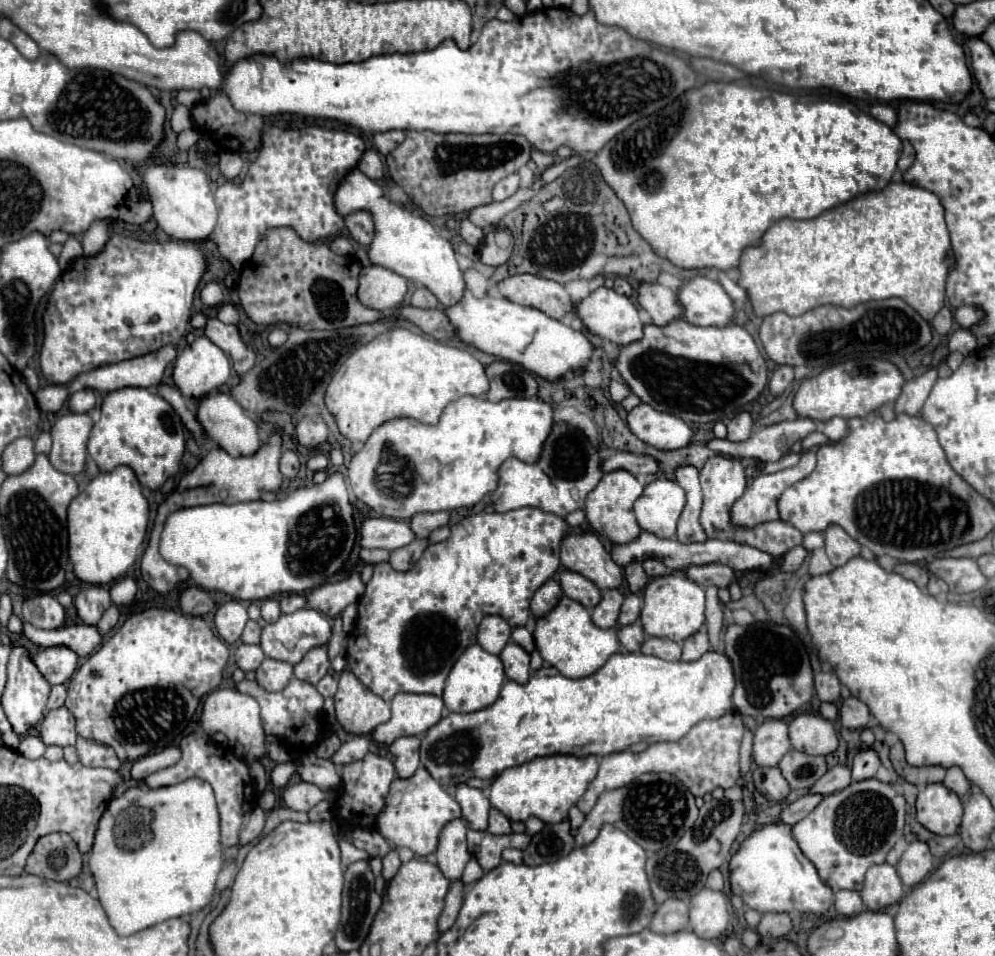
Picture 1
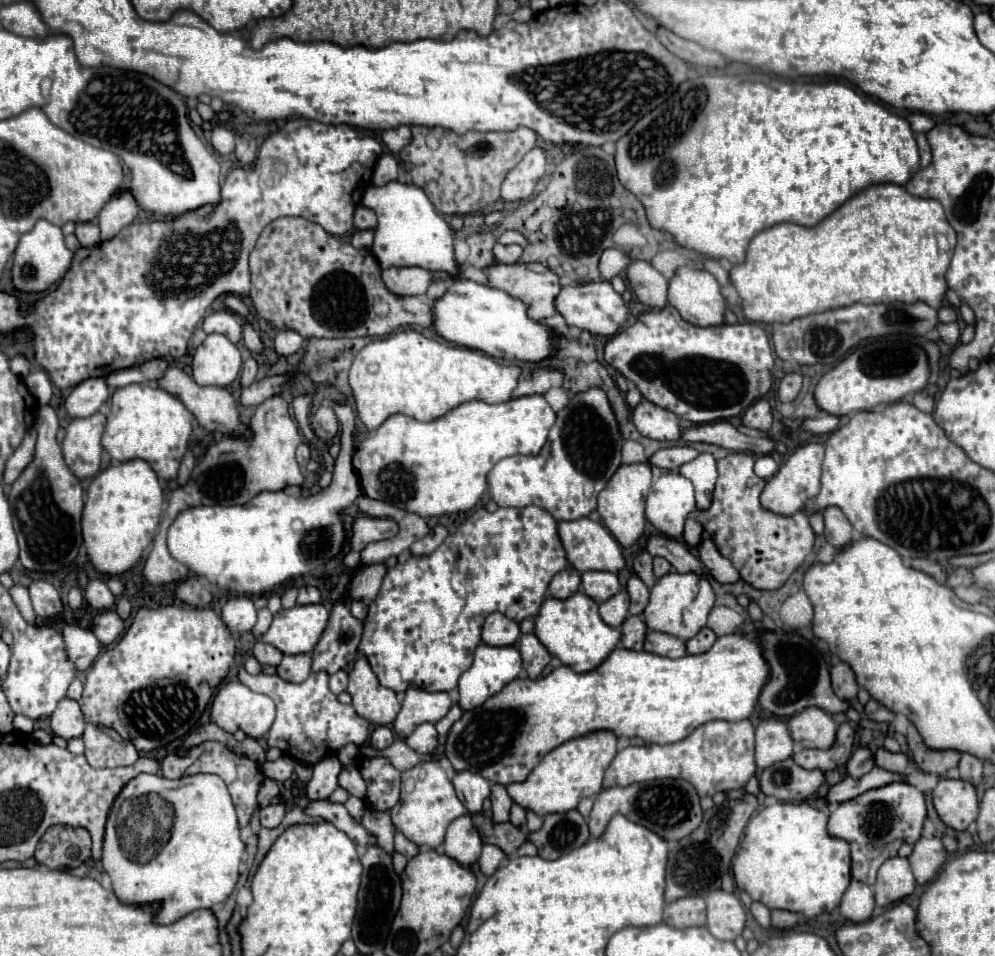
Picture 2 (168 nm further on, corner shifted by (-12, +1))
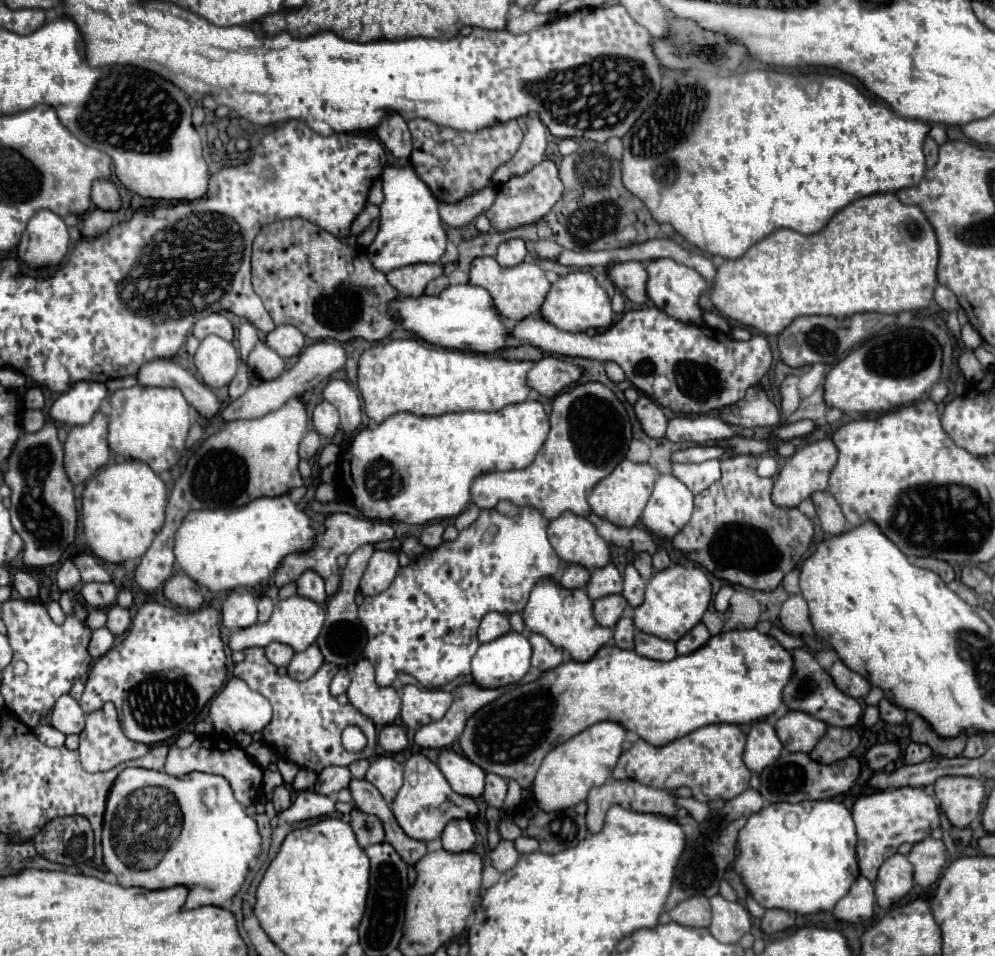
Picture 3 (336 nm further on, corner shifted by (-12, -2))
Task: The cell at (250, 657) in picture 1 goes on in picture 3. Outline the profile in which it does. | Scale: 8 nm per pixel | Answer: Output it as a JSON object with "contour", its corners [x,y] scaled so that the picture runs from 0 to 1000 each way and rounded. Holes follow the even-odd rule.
{"contour":[[[271,673],[265,681],[267,681],[269,691],[271,691],[273,696],[277,696],[277,698],[287,698],[287,696],[291,694],[291,689],[295,687],[293,677],[289,677],[289,675],[285,675],[285,673]]]}

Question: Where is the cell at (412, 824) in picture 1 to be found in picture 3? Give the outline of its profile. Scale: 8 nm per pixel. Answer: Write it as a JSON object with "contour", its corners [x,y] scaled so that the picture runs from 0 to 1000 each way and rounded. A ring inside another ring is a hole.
{"contour":[[[414,790],[414,794],[408,796],[408,804],[410,800],[414,800],[414,806],[418,809],[418,813],[416,817],[412,819],[408,817],[404,821],[402,829],[398,832],[398,838],[394,840],[396,855],[410,876],[430,882],[444,873],[444,867],[448,865],[452,857],[476,857],[480,853],[478,838],[456,829],[448,813],[442,809],[442,804],[432,794],[428,794],[426,790]]]}

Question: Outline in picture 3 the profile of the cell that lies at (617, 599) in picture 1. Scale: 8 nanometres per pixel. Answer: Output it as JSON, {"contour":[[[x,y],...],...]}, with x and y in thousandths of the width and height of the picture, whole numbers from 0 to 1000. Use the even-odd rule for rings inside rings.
{"contour":[[[611,622],[597,629],[597,645],[601,654],[605,656],[617,656],[619,650],[625,645],[625,639],[629,635],[629,627],[625,622]]]}

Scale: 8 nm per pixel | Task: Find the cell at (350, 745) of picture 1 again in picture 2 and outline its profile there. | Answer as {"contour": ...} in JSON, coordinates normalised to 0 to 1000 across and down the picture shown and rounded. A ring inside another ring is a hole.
{"contour":[[[378,759],[374,770],[372,770],[372,778],[376,782],[390,782],[396,776],[396,766],[392,759]]]}

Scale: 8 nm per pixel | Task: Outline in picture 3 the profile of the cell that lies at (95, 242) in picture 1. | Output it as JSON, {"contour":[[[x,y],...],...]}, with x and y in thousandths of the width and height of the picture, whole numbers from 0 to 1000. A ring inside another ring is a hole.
{"contour":[[[96,189],[92,196],[92,210],[103,221],[121,221],[123,208],[119,204],[119,198],[111,189]]]}

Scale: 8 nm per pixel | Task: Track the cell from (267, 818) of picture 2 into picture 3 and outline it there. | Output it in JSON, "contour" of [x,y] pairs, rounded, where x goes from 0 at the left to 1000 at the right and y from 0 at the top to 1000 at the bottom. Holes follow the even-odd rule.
{"contour":[[[281,821],[275,825],[275,832],[273,832],[273,840],[275,840],[275,846],[281,850],[281,848],[287,848],[291,844],[291,827],[287,821]]]}

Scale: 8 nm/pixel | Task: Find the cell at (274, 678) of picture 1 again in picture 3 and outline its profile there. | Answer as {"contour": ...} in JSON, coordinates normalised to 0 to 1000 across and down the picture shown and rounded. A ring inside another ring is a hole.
{"contour":[[[312,675],[308,681],[297,683],[289,696],[289,708],[297,710],[297,712],[308,712],[310,708],[314,708],[318,704],[318,700],[322,700],[322,696],[326,694],[322,679],[318,679],[318,675]]]}

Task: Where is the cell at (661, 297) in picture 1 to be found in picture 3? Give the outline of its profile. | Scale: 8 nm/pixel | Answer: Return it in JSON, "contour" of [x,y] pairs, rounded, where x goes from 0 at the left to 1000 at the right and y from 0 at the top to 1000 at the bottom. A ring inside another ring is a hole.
{"contour":[[[633,273],[631,277],[619,277],[619,281],[611,281],[611,290],[635,317],[647,319],[651,315],[651,283],[645,275]]]}

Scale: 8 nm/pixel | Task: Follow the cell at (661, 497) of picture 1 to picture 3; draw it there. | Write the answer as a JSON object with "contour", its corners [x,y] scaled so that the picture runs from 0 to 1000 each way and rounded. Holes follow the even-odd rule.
{"contour":[[[675,488],[674,495],[661,495],[661,501],[655,509],[655,520],[645,537],[645,547],[653,558],[667,564],[675,564],[693,545],[695,532],[697,532],[697,518],[685,503],[677,499],[677,488]]]}

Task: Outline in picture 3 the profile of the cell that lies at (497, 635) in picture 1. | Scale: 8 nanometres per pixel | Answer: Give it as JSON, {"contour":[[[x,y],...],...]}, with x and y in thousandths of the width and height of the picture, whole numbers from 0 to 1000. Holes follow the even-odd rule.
{"contour":[[[490,641],[484,652],[482,652],[482,658],[480,658],[480,664],[482,664],[482,673],[492,673],[509,662],[513,662],[513,650],[511,645],[507,645],[505,641]]]}

